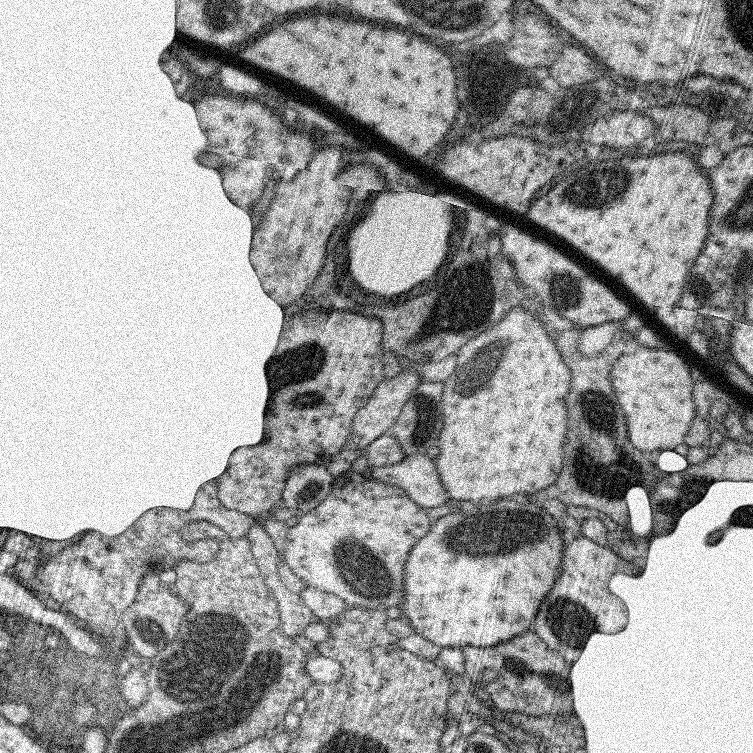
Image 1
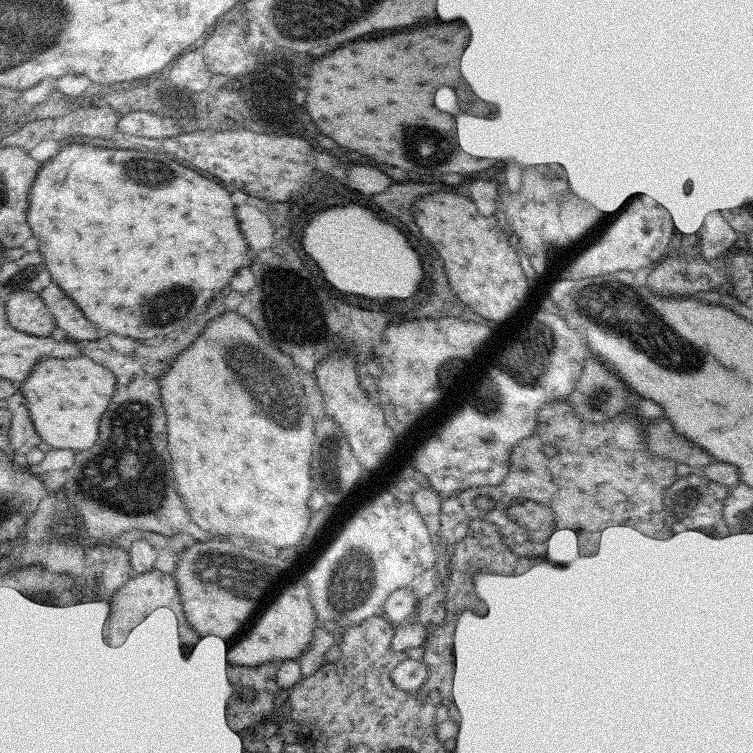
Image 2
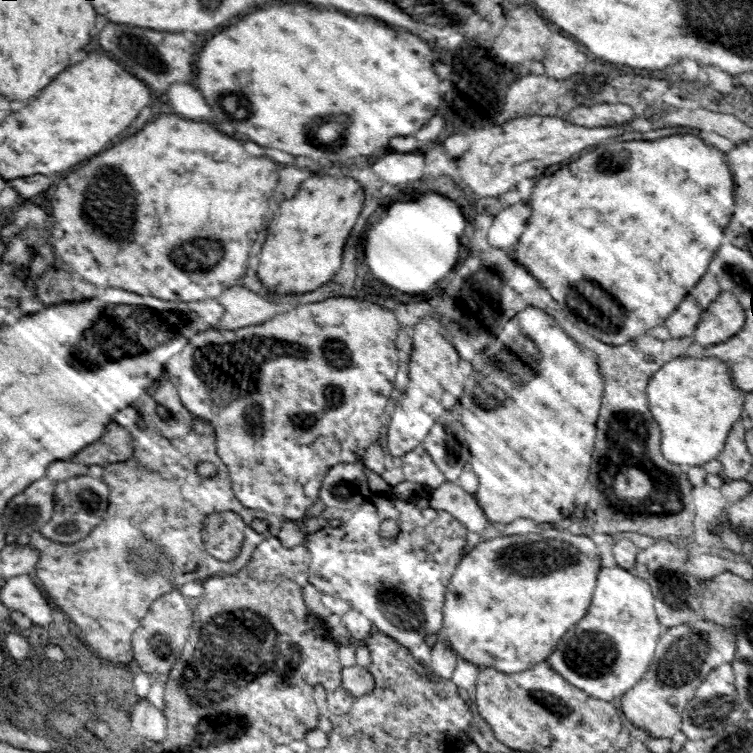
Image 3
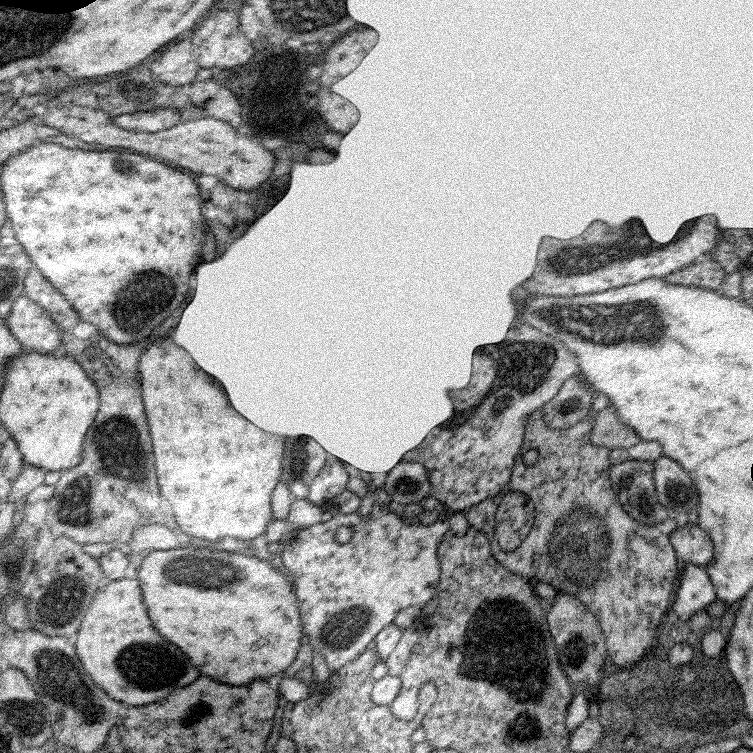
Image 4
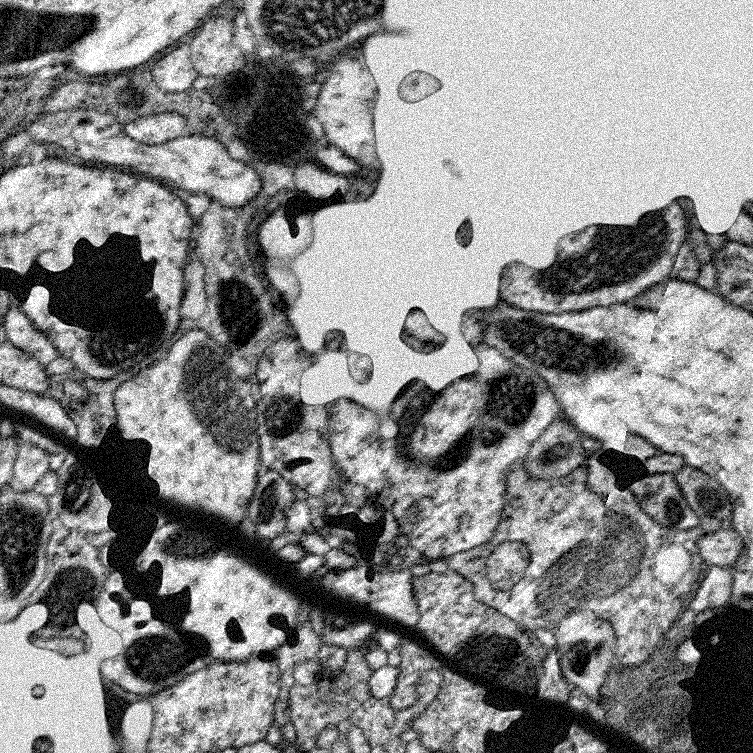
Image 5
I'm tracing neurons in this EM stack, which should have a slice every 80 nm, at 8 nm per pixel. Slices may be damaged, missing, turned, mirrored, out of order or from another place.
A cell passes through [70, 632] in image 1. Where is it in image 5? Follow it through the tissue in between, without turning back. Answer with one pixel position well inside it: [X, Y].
[716, 587]

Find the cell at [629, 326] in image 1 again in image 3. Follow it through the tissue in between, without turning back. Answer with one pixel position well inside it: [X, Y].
[682, 323]

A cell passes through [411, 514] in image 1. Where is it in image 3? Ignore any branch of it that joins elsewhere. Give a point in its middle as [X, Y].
[399, 584]

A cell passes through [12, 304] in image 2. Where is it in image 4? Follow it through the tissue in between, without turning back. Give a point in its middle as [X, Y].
[34, 328]

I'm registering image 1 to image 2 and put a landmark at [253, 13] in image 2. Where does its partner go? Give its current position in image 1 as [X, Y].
[507, 0]

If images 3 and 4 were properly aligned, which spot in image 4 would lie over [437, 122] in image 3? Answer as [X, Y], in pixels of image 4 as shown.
[311, 125]

